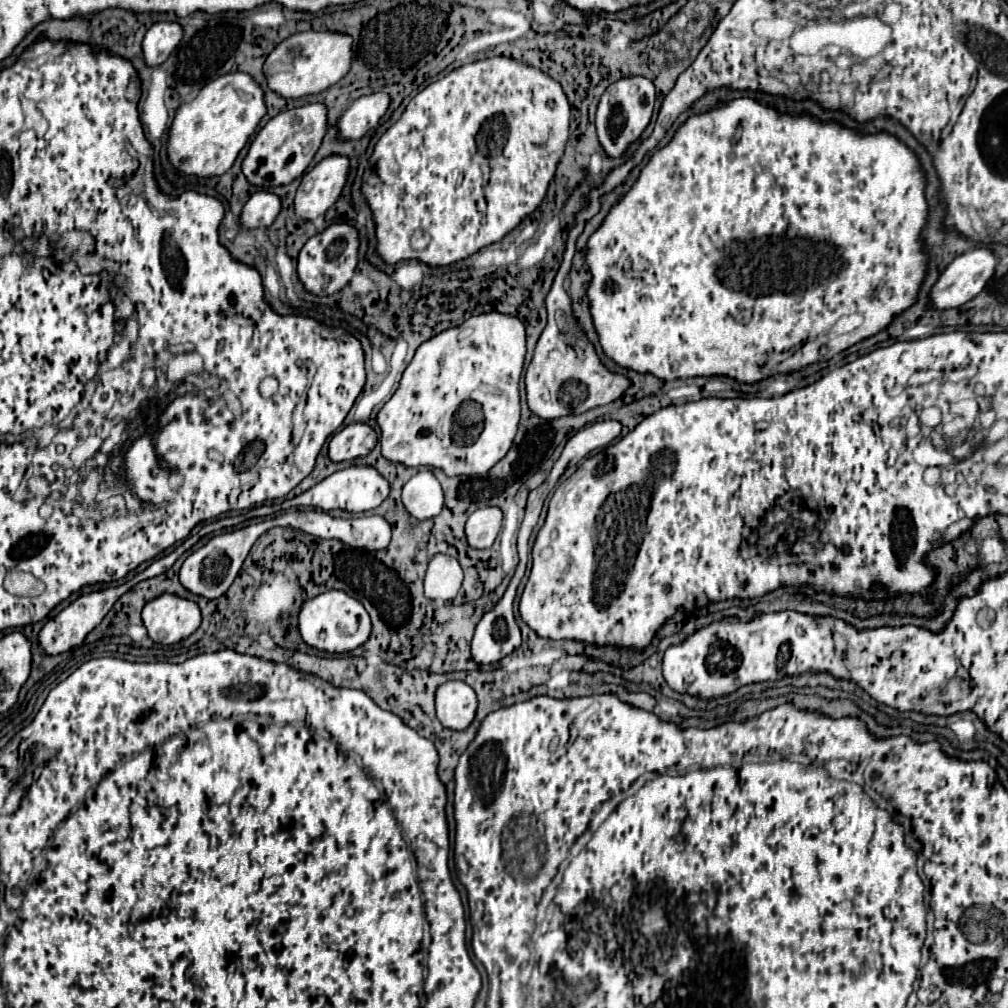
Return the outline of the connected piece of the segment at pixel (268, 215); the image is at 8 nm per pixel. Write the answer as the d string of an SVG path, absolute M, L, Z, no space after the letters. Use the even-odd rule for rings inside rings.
M261 189L255 191L245 203L241 211L241 223L243 227L249 229L257 229L257 227L265 229L275 221L279 211L281 211L281 197L267 189Z

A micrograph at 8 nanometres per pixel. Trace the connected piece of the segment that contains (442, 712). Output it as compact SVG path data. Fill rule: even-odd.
M445 681L435 693L437 719L449 729L465 729L477 711L477 697L473 687L465 681Z

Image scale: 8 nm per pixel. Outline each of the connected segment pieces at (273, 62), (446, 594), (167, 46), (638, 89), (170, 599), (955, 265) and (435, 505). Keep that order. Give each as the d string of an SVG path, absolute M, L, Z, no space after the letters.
M303 31L287 37L277 45L265 61L265 75L267 83L273 91L283 97L305 97L317 95L327 87L335 85L341 77L349 73L353 61L353 37L343 31Z
M437 553L427 567L425 595L435 601L451 601L463 581L463 569L455 557Z
M177 21L155 23L143 39L143 55L147 65L161 65L169 53L181 43L183 27Z
M627 75L619 81L611 83L605 93L601 95L601 101L597 105L597 135L599 141L609 157L621 157L629 143L639 139L643 129L649 125L655 105L655 87L653 81L645 75Z
M163 593L143 607L141 618L155 643L173 645L201 625L201 609L191 599Z
M977 247L959 255L935 283L931 305L935 309L949 309L975 299L995 275L995 267L997 255L987 247Z
M433 471L415 473L403 487L403 505L415 519L431 519L443 509L443 489Z

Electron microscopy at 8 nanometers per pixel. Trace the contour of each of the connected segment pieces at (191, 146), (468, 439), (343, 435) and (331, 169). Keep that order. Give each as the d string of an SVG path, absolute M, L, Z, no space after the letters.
M231 71L221 75L209 81L193 103L179 107L171 125L169 157L185 175L221 175L231 169L265 113L265 91L249 73Z
M487 311L487 313L481 313L481 315L473 315L463 325L445 329L439 335L431 337L429 341L421 343L421 347L417 349L413 361L407 365L407 369L403 373L399 389L395 391L395 395L377 413L377 423L381 427L381 453L389 461L403 463L407 467L419 467L419 465L439 467L449 477L451 475L485 475L497 461L501 461L507 455L507 451L513 445L515 433L517 433L519 413L521 413L521 405L519 405L519 379L521 379L521 373L523 373L525 353L527 353L527 347L525 347L525 325L519 321L519 317L505 315L505 313L499 313L499 311Z
M351 423L333 435L329 443L331 461L351 461L367 455L377 445L377 433L367 423Z
M329 155L305 173L297 195L295 213L301 219L315 221L341 197L349 177L349 159L345 155Z

